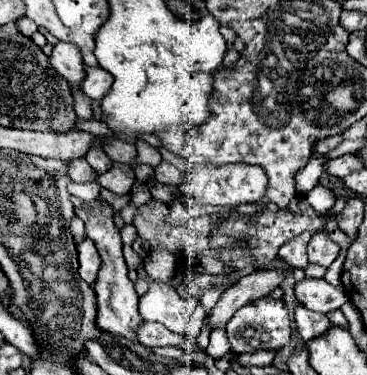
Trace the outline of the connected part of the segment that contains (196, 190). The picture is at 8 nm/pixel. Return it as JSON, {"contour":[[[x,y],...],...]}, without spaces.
{"contour":[[[222,164],[222,166],[192,166],[183,173],[185,195],[198,204],[212,206],[240,206],[252,200],[264,198],[266,192],[266,172],[262,166],[254,164]]]}

